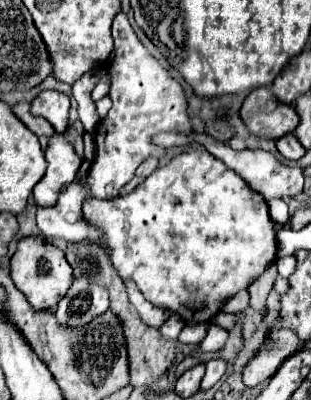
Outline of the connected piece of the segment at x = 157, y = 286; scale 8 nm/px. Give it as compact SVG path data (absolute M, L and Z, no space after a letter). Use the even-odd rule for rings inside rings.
M191 150L171 158L171 162L159 166L125 196L101 200L87 194L83 218L89 228L101 234L101 240L93 244L109 256L119 278L135 282L151 304L179 316L187 324L209 322L231 296L245 290L277 258L279 224L271 218L265 198L249 190L247 182L235 170L229 170L207 150Z

